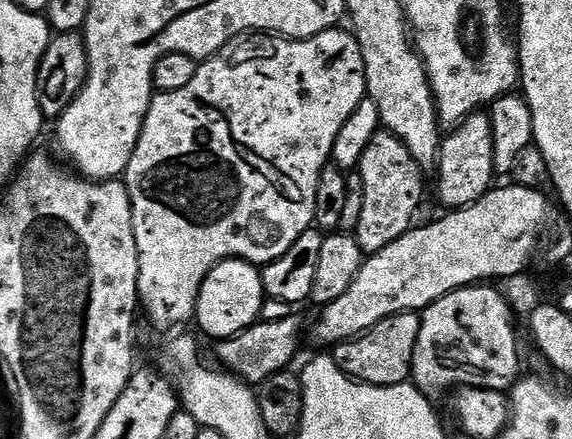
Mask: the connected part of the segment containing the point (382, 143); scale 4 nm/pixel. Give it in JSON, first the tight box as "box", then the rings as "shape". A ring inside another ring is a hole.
{"box":[353,131,425,255],"shape":[[[380,131],[375,134],[373,139],[369,139],[369,147],[365,147],[365,155],[361,155],[357,172],[363,180],[365,195],[363,196],[359,226],[355,228],[353,236],[359,246],[363,248],[364,254],[370,255],[389,247],[389,243],[401,239],[401,235],[405,235],[413,227],[414,221],[411,220],[414,219],[415,212],[418,211],[419,204],[423,201],[425,170],[417,163],[417,159],[413,159],[413,155],[409,155],[409,147],[405,147],[405,143],[400,137]]]}

